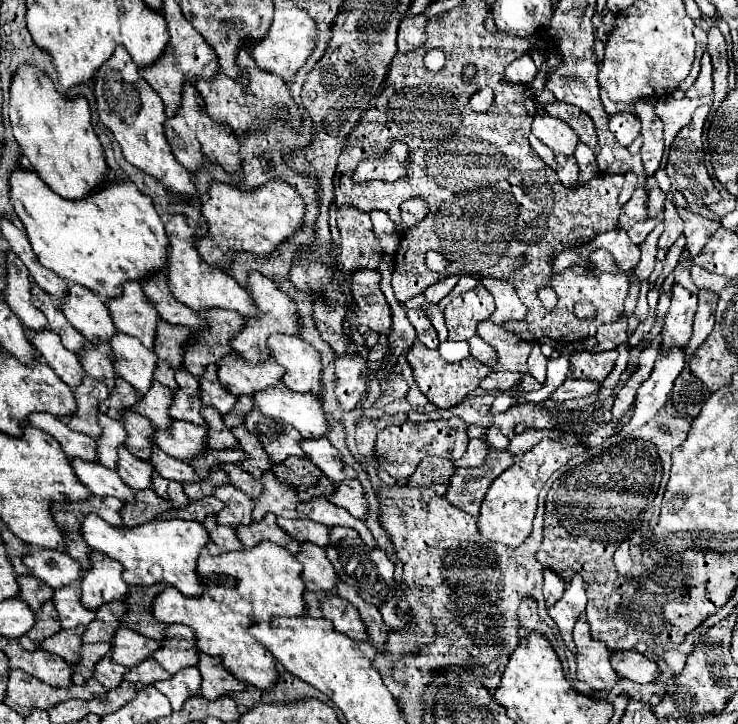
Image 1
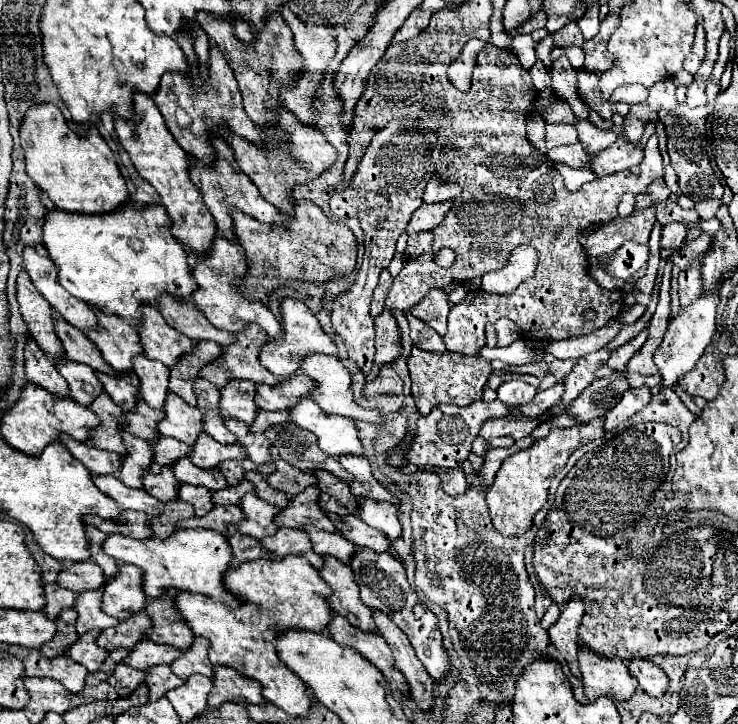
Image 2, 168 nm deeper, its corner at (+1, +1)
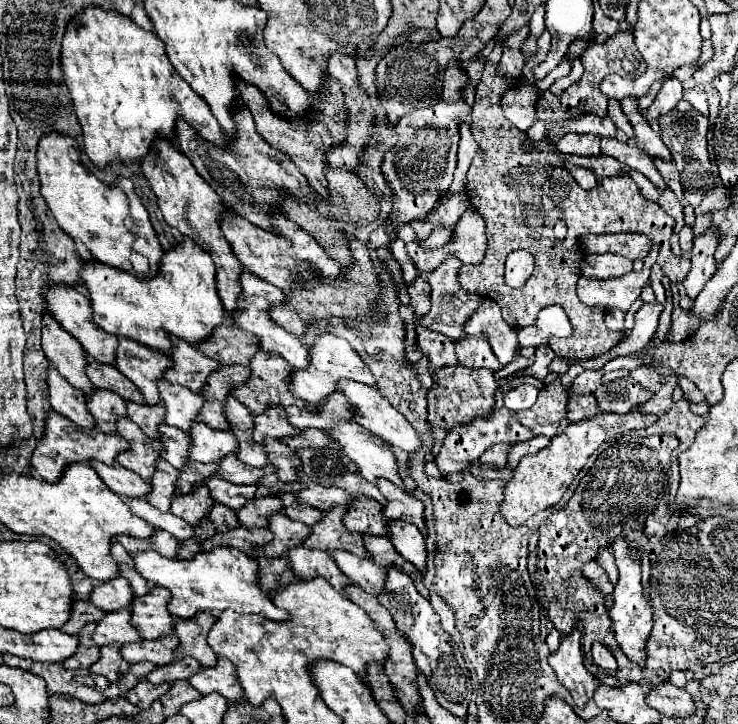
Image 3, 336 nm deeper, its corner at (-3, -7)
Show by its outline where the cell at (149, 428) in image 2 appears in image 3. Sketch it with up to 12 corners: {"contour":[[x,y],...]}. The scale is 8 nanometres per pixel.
{"contour":[[158,426],[160,456],[180,470],[188,460],[188,434]]}

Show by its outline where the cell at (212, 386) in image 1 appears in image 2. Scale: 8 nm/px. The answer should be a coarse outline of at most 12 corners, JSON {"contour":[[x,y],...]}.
{"contour":[[232,380],[220,390],[220,414],[252,424],[256,384]]}

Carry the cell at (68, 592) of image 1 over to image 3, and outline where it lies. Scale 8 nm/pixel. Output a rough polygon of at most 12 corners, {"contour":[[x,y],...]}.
{"contour":[[128,610],[106,612],[92,640],[130,644],[142,640],[128,626]]}

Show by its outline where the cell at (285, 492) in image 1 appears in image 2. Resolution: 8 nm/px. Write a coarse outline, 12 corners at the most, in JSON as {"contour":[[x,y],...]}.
{"contour":[[320,488],[294,496],[276,516],[280,528],[338,532],[322,512]]}

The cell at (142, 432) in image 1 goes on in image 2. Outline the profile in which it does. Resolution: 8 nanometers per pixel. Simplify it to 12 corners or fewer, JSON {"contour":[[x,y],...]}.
{"contour":[[160,436],[154,444],[152,472],[186,458],[192,448]]}

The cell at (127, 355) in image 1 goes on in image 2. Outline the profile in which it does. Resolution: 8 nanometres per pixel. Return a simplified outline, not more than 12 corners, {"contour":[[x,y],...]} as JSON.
{"contour":[[142,356],[134,360],[140,394],[156,410],[168,396],[170,368]]}

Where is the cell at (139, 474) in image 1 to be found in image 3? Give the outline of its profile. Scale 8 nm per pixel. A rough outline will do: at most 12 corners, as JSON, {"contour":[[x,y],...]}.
{"contour":[[204,484],[172,498],[170,512],[188,524],[204,518],[212,498]]}

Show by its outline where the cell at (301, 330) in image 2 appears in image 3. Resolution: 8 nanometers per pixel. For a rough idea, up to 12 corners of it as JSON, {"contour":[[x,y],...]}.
{"contour":[[322,332],[308,366],[292,370],[294,396],[320,404],[336,380],[374,384],[352,346]]}

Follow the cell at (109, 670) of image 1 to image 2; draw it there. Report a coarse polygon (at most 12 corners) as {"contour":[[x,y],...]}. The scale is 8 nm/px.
{"contour":[[118,664],[108,684],[130,696],[148,672]]}

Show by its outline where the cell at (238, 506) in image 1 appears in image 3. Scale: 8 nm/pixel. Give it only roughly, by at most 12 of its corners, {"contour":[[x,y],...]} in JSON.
{"contour":[[282,512],[268,516],[274,534],[262,546],[268,558],[286,558],[300,546],[310,526],[294,522]]}

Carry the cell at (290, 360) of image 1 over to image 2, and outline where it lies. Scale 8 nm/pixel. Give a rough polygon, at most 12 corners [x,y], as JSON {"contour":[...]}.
{"contour":[[324,354],[300,368],[318,382],[312,400],[328,414],[382,424],[376,410],[356,404],[352,374]]}

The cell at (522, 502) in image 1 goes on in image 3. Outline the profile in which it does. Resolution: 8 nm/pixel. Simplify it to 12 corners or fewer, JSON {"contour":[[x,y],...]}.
{"contour":[[640,412],[570,424],[504,486],[510,526],[558,504],[606,440],[656,422]]}

